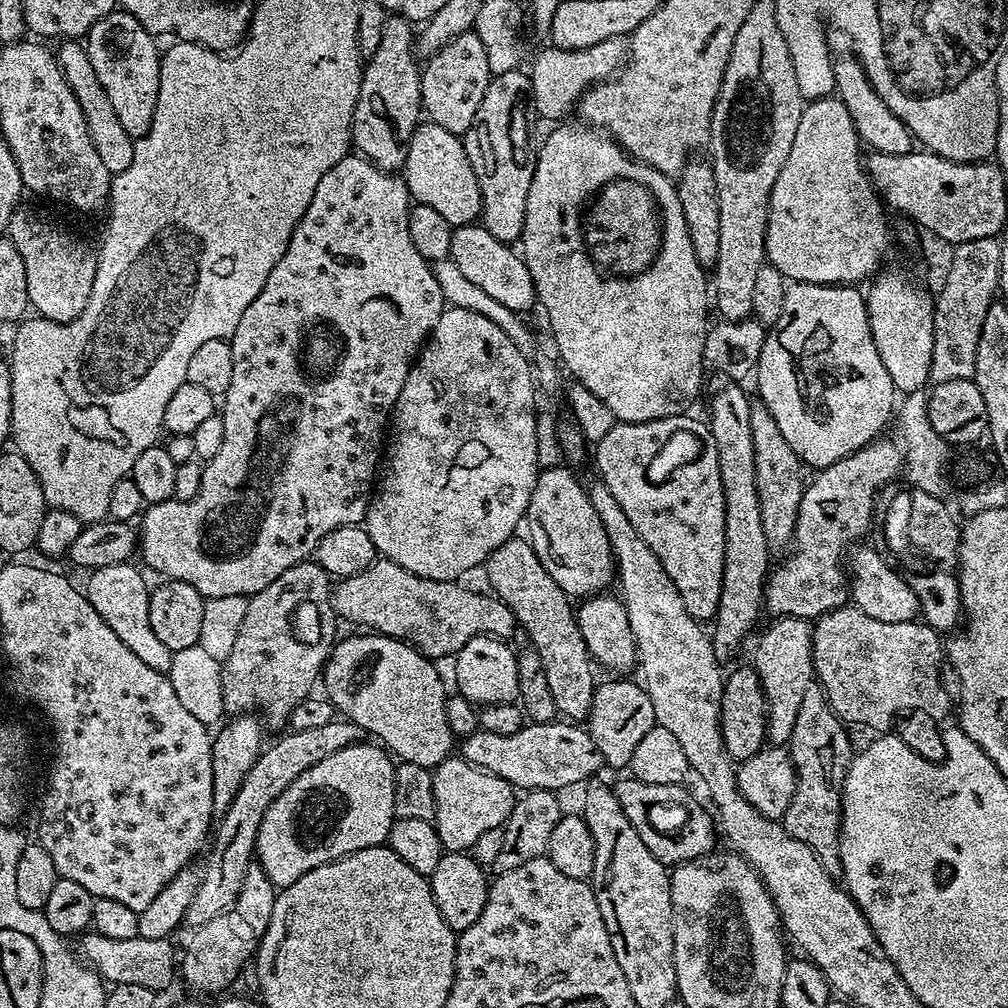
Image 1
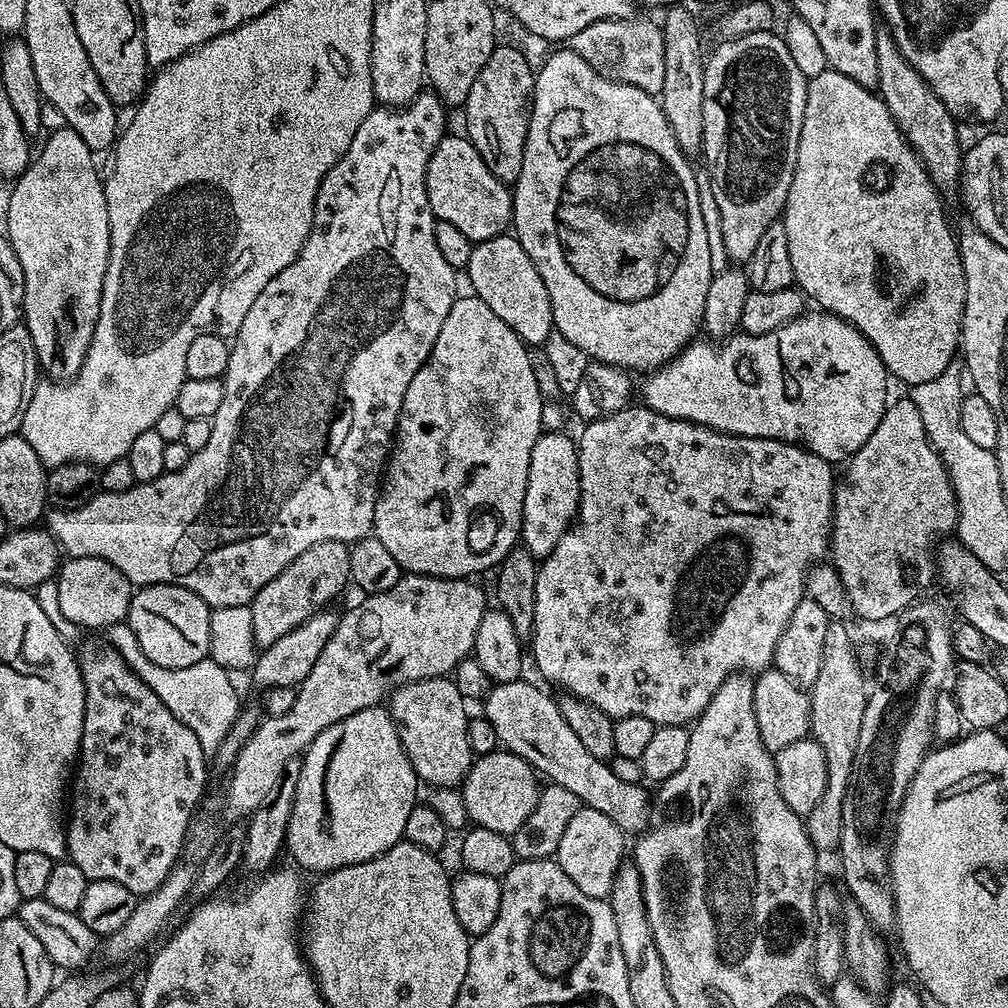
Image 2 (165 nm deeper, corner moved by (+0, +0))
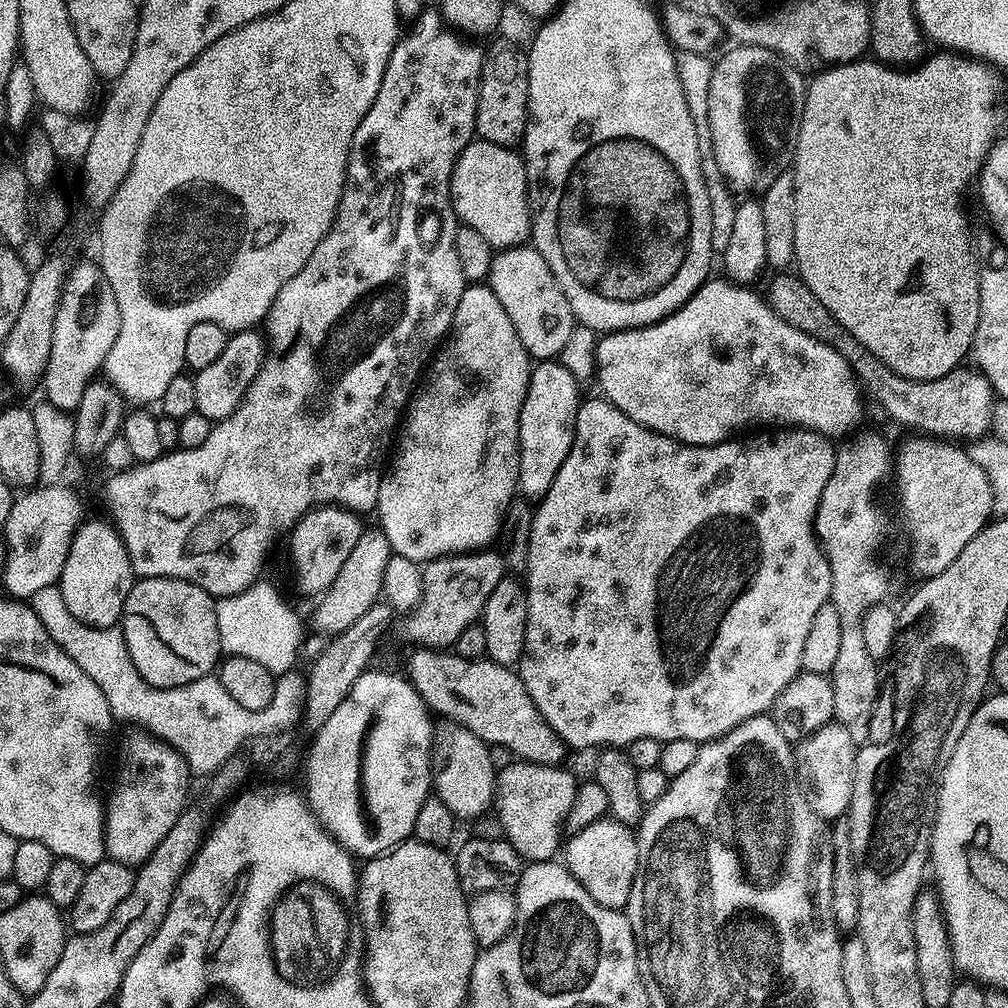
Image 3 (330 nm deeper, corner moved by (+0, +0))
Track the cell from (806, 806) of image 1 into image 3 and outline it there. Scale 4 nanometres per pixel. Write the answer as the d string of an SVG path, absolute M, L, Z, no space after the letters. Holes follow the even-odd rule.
M859 432L849 435L836 449L834 470L830 482L826 482L826 490L822 490L816 511L816 532L830 562L830 603L838 610L839 619L838 658L830 673L834 686L834 720L846 726L856 745L863 746L870 740L868 727L872 724L872 707L880 692L880 676L876 673L877 657L867 652L862 638L862 618L866 610L881 603L888 592L888 568L880 561L884 524L872 491L887 472L889 475L894 452L878 433Z

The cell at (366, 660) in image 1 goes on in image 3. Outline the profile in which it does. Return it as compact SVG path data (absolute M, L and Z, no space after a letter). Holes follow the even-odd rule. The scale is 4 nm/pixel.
M444 722L434 732L432 745L432 786L434 795L456 815L457 821L473 821L485 815L493 807L496 794L497 768L490 762L490 750L482 738L478 738L460 724Z

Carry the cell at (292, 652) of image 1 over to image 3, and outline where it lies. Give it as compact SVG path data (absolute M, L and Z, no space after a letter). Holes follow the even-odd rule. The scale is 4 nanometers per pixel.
M335 506L311 508L292 527L288 540L288 556L292 559L292 580L304 596L319 597L334 582L338 570L346 563L346 557L354 550L358 538L364 533L365 521L355 512Z

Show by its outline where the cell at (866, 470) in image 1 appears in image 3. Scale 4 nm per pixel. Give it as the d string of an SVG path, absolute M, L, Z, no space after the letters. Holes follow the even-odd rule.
M912 434L894 452L896 500L912 547L912 568L920 578L937 576L962 554L966 542L993 519L990 482L967 451L955 448L947 439Z

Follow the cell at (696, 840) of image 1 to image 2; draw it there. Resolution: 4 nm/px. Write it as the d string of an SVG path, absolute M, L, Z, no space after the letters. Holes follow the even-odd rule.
M521 678L505 684L496 684L482 701L482 707L484 707L482 714L488 719L490 726L494 726L500 744L507 751L518 754L528 761L541 777L549 776L547 779L551 783L570 790L570 794L574 794L574 798L578 798L583 807L593 808L601 814L606 814L606 818L610 818L610 822L614 822L626 834L643 833L649 827L648 819L652 816L652 800L648 797L647 790L644 789L645 785L622 782L622 778L618 778L618 774L612 772L611 763L594 758L594 754L590 754L590 750L582 746L574 730L566 726L566 718L562 718L559 703L555 699L551 700L538 685L527 684L526 680Z

